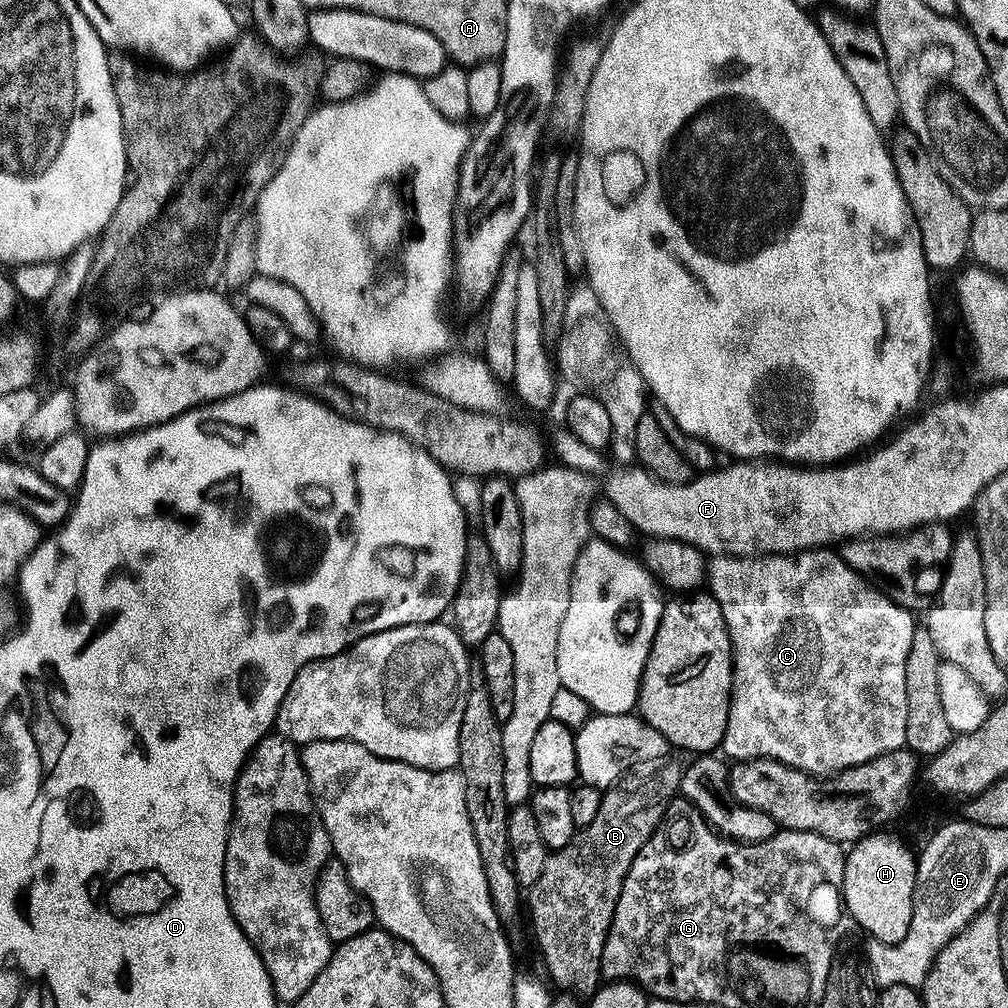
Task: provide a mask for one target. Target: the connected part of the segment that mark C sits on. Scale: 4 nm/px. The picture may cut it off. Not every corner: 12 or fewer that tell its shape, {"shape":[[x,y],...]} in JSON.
{"shape":[[832,550],[717,556],[729,761],[905,747],[918,621]]}

